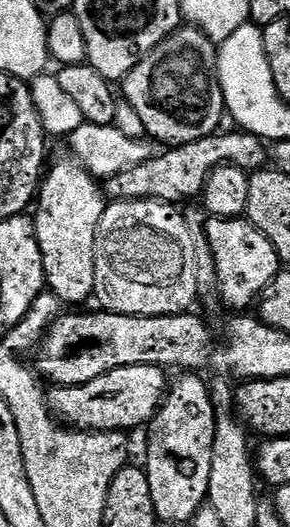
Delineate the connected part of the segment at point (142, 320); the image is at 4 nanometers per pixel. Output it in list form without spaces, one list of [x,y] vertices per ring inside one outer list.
[[[67,311],[56,317],[34,354],[33,365],[40,378],[55,381],[51,383],[56,386],[84,385],[117,367],[130,365],[172,365],[179,369],[175,371],[203,371],[199,369],[205,368],[211,357],[211,329],[195,311],[164,317],[79,312],[83,311]]]

